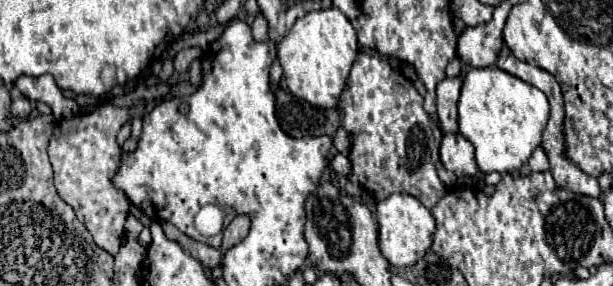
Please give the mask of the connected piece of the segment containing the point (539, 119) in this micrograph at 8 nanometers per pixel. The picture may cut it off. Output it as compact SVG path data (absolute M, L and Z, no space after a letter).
M489 66L465 74L459 98L459 132L475 146L475 160L483 174L515 172L541 146L541 134L549 120L549 102L541 90Z

